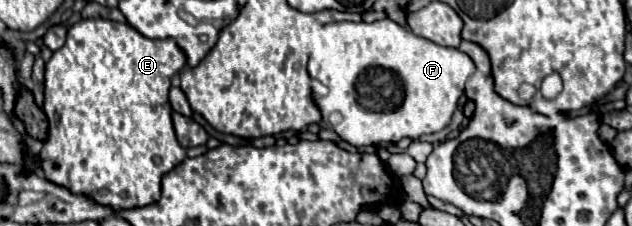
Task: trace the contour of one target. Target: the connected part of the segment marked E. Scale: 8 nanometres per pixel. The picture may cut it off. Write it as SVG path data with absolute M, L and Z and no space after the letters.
M87 18L87 20L79 20L77 24L73 24L67 32L65 46L55 50L51 60L45 64L45 104L43 104L43 110L45 110L47 120L49 120L49 138L43 142L43 150L39 154L43 156L41 168L47 176L47 180L69 188L75 194L85 194L85 196L93 198L95 202L111 206L115 210L147 206L147 204L157 202L161 196L161 178L167 172L171 172L185 158L185 150L181 148L181 144L175 138L175 130L173 130L173 122L171 122L171 104L167 100L169 88L171 88L171 78L183 66L185 66L185 56L179 50L179 46L175 44L175 40L171 40L171 38L151 40L151 38L145 38L143 34L139 34L133 26L129 26L125 22L113 22L107 18Z

